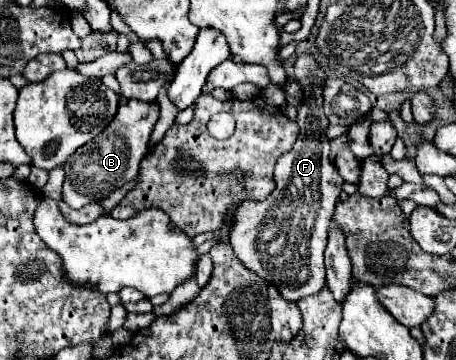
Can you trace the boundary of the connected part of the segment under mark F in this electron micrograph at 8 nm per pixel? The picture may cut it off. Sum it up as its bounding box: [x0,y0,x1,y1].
[231,54,343,302]

